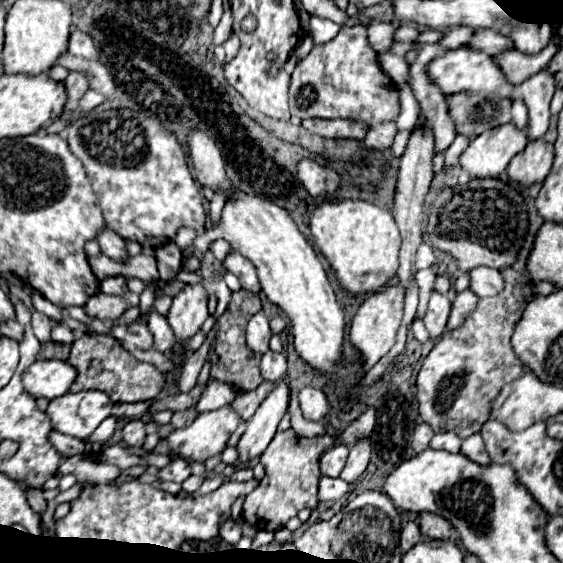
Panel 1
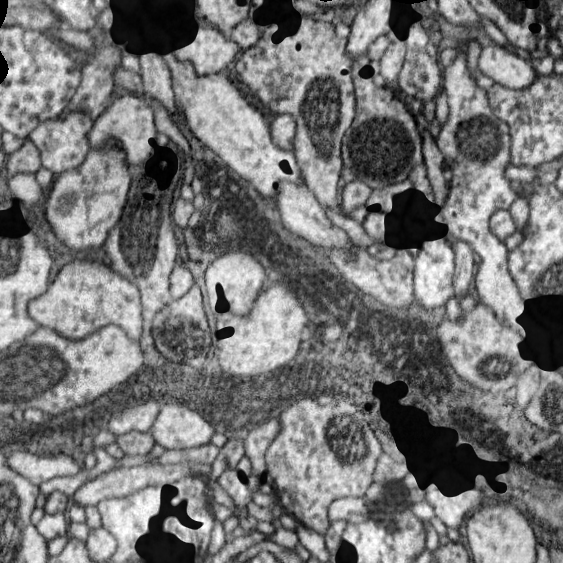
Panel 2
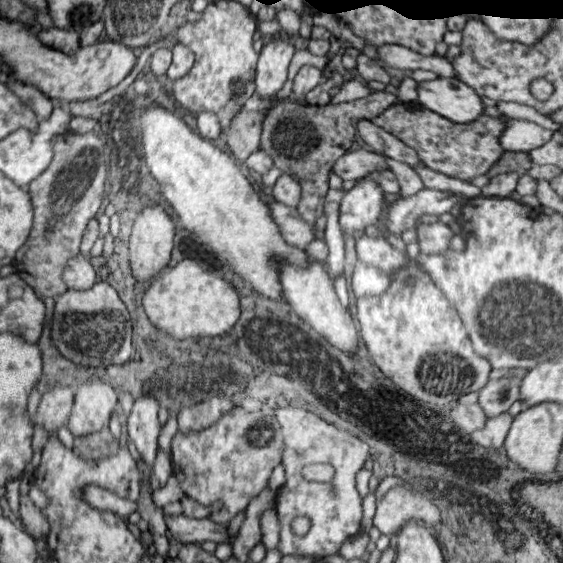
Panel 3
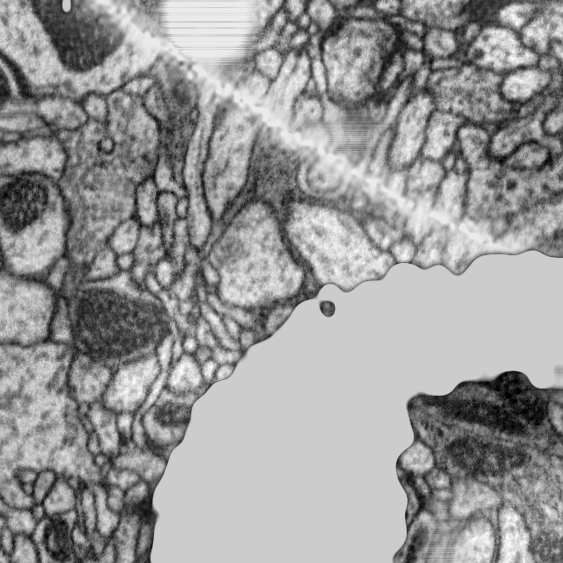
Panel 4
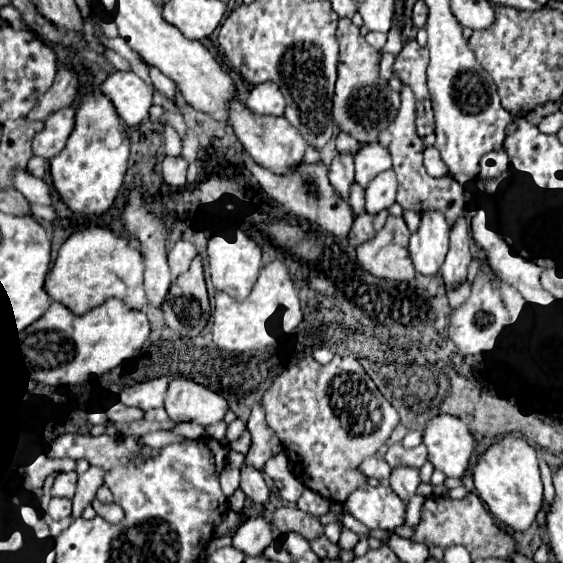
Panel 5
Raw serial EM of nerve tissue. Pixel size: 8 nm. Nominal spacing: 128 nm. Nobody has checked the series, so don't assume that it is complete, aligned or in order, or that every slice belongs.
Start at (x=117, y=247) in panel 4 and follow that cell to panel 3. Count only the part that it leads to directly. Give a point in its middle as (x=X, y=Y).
(x=91, y=235)

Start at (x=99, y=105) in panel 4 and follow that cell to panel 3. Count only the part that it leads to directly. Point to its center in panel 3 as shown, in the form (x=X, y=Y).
(x=43, y=108)

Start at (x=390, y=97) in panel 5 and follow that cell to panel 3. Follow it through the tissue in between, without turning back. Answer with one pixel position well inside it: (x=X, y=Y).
(x=305, y=138)

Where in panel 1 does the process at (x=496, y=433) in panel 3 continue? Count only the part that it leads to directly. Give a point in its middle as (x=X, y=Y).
(x=80, y=44)

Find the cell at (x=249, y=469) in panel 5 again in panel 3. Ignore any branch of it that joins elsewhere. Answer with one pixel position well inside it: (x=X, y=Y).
(x=143, y=427)

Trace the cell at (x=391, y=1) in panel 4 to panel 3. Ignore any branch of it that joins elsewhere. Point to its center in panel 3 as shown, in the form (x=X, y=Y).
(x=319, y=47)

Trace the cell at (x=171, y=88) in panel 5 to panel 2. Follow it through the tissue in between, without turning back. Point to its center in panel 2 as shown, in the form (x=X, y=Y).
(x=158, y=80)

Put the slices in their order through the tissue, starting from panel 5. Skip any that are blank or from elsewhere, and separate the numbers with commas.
5, 2, 3, 1, 4

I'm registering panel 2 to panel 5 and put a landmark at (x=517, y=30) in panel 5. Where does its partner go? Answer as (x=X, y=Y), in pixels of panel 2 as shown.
(x=534, y=83)

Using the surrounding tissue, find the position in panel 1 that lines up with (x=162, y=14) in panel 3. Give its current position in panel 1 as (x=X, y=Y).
(x=344, y=522)

